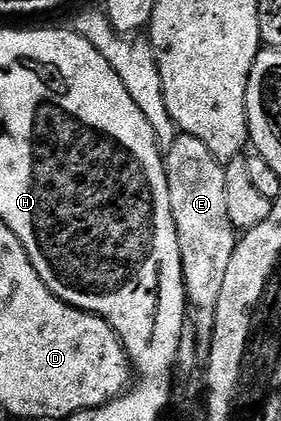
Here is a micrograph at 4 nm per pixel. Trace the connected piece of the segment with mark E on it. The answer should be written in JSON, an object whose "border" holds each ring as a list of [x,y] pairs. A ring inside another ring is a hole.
{"border":[[[177,135],[174,146],[164,156],[164,173],[170,186],[170,210],[174,210],[174,226],[178,230],[178,250],[182,254],[184,289],[188,295],[189,309],[196,312],[197,350],[207,354],[212,349],[212,335],[216,325],[218,294],[226,279],[226,269],[238,239],[238,229],[230,222],[226,206],[225,165],[206,150],[198,138]]]}

